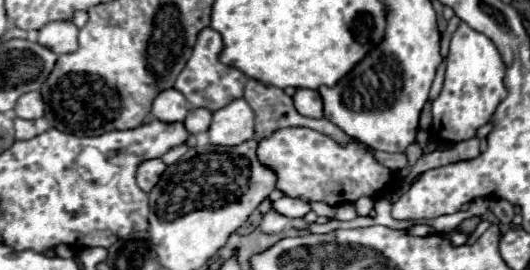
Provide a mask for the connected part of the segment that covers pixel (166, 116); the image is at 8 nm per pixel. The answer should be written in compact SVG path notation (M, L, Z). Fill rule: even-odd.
M167 89L167 91L161 91L157 97L155 97L155 103L151 107L151 113L165 121L165 123L175 123L175 121L183 121L189 113L189 107L187 107L187 99L183 99L183 95L179 95L179 91L175 89Z

